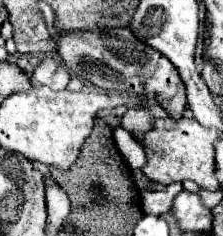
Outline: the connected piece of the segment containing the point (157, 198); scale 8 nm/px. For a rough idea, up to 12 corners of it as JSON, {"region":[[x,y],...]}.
{"region":[[181,183],[161,191],[145,191],[141,209],[147,215],[171,211],[173,199],[183,191]]}

